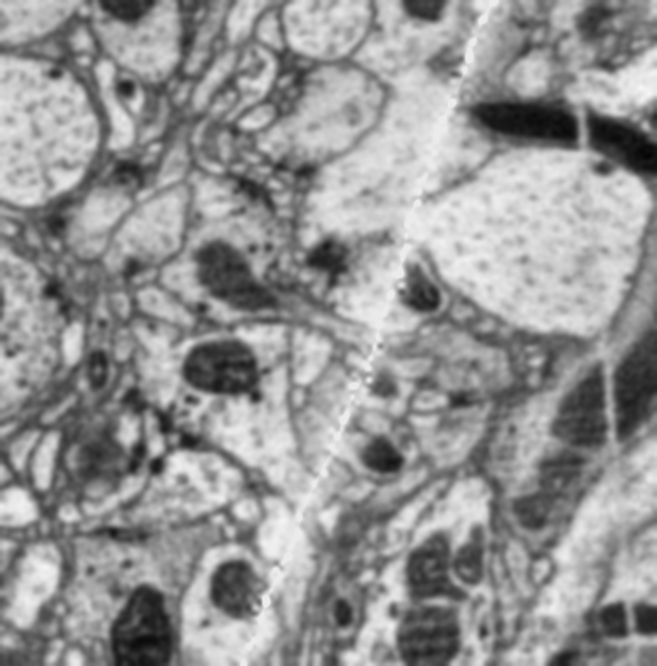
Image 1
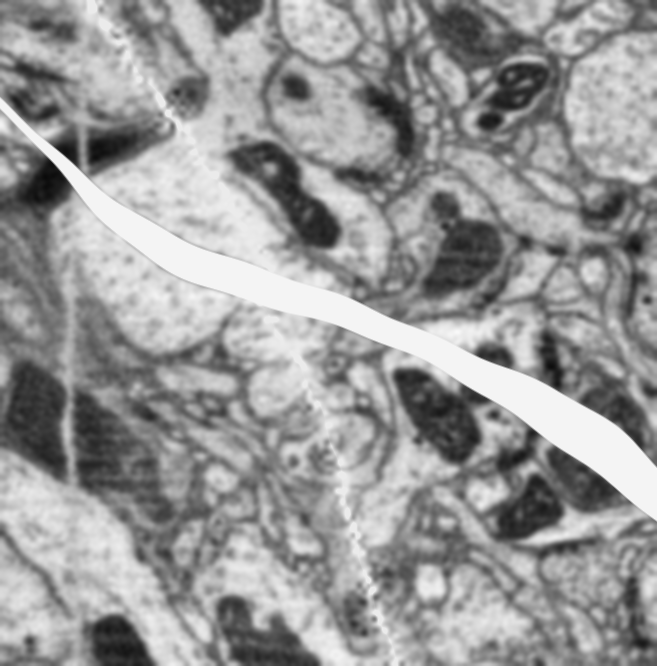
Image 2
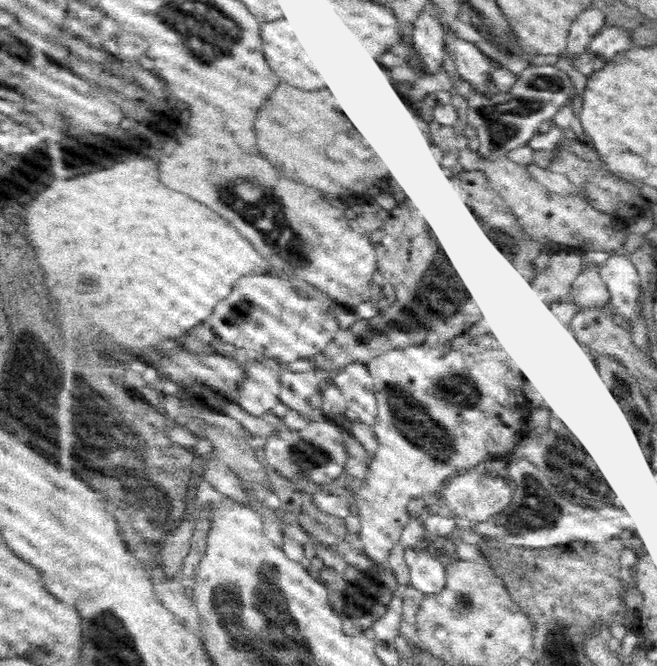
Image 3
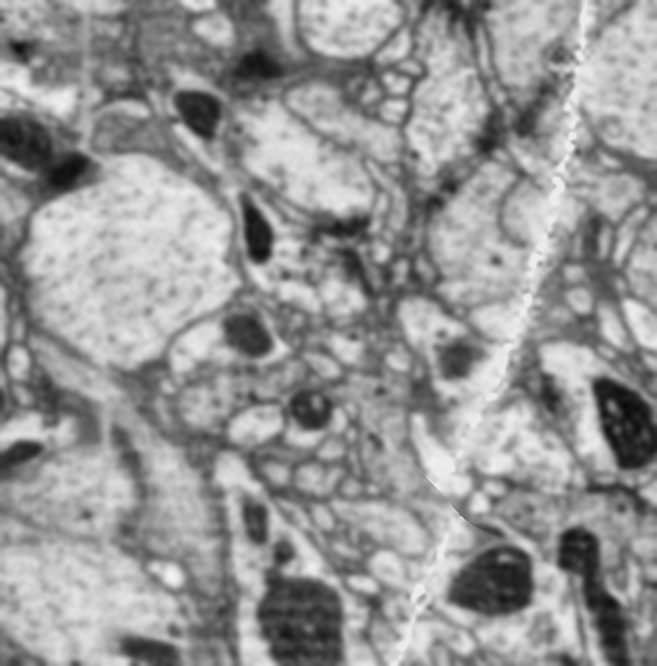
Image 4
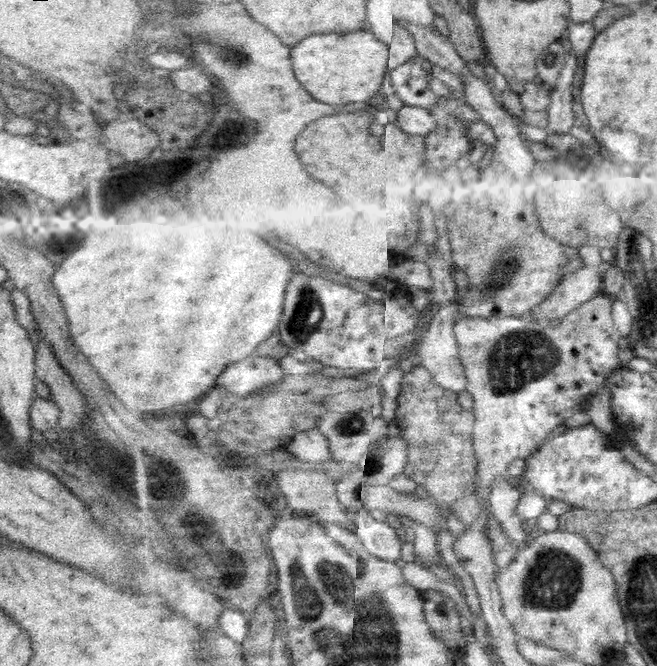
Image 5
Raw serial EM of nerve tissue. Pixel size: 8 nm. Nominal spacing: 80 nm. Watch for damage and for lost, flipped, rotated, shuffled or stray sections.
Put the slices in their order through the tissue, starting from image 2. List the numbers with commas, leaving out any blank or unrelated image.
2, 3, 1, 5, 4

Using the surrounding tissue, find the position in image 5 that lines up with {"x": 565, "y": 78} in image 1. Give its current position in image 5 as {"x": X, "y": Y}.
{"x": 101, "y": 146}

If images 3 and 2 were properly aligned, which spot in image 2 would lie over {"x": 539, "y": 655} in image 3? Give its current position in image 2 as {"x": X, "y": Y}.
{"x": 540, "y": 653}

